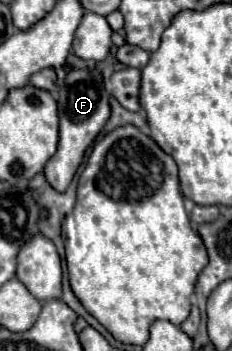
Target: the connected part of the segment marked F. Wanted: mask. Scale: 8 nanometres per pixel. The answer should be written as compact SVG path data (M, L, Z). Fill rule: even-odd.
M95 67L69 69L65 71L65 77L59 77L59 85L59 147L55 157L51 157L45 165L45 179L55 191L63 193L79 169L87 147L93 143L109 117L109 91Z

